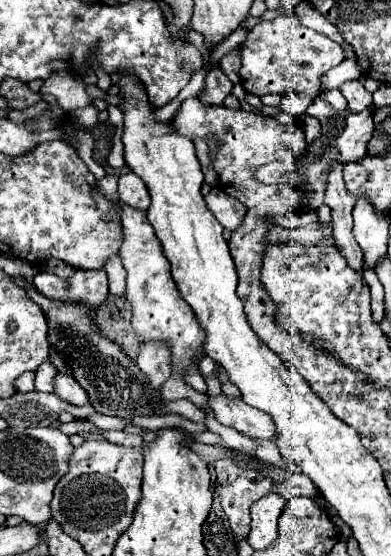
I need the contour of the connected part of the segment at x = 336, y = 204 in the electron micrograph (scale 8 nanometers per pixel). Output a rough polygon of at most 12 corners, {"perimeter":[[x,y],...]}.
{"perimeter":[[330,162],[324,204],[332,208],[332,236],[348,266],[364,276],[352,236],[356,202],[344,188],[342,164]]}

